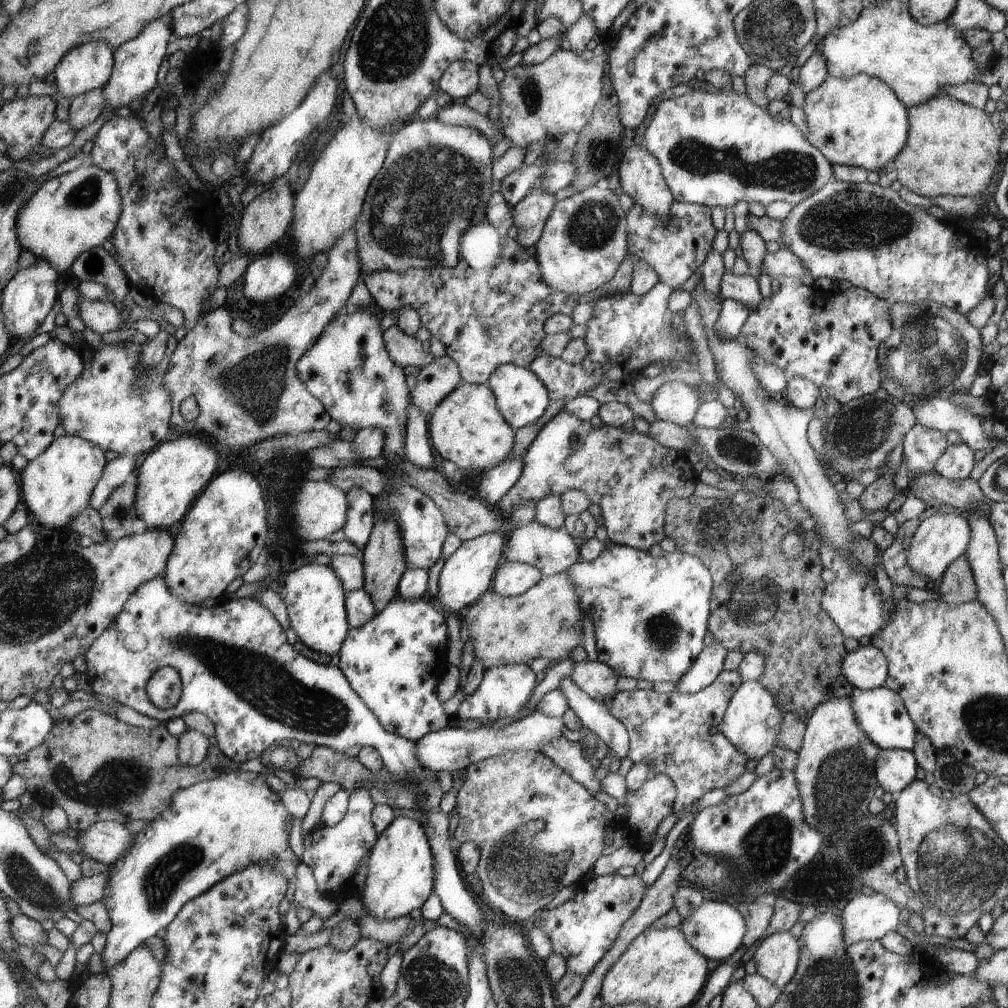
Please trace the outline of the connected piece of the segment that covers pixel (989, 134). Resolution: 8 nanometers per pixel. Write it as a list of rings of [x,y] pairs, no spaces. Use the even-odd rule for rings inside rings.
[[[940,94],[918,106],[909,109],[911,132],[907,147],[892,164],[902,187],[917,195],[930,199],[936,196],[973,197],[986,194],[986,186],[992,182],[996,166],[1000,164],[1002,132],[994,126],[991,116],[984,109],[978,109],[950,96]]]

